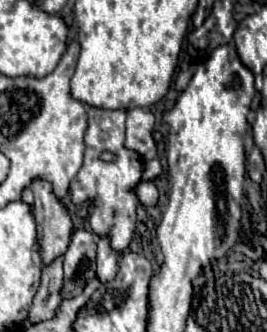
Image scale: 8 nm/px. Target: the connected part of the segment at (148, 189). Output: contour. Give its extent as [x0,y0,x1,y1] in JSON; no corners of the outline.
[136,181,158,207]

